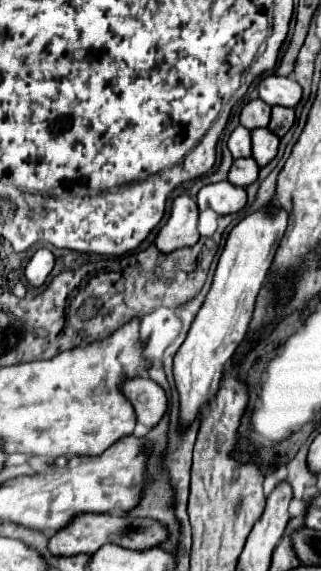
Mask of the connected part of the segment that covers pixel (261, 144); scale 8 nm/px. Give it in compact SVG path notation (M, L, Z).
M254 129L252 131L252 157L260 167L268 165L278 153L278 137L268 129Z

